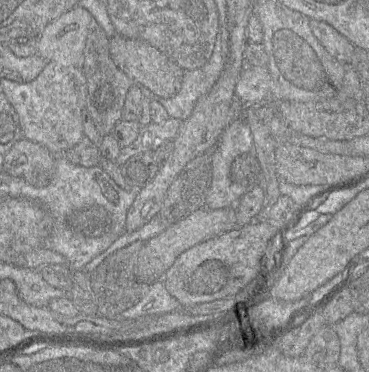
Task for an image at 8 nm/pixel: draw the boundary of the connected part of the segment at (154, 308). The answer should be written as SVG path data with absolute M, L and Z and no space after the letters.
M162 280L149 285L149 290L133 307L125 310L113 320L134 320L143 317L156 317L182 309L180 302L166 289Z

